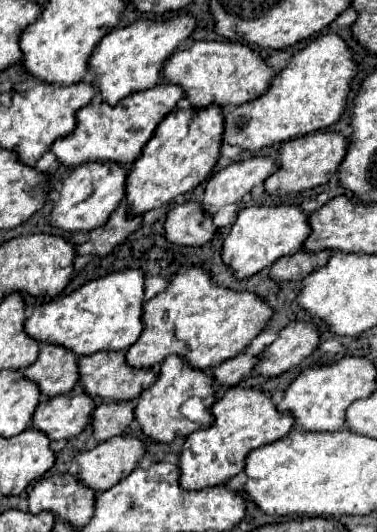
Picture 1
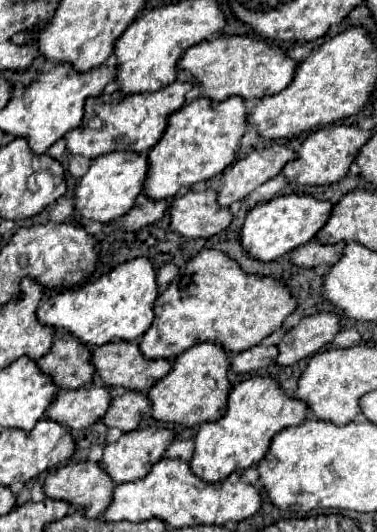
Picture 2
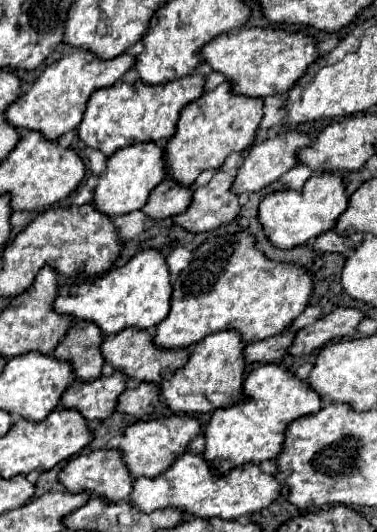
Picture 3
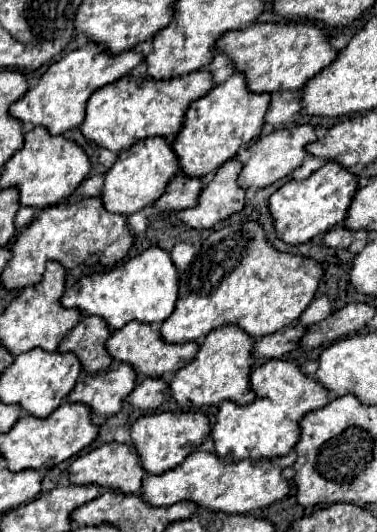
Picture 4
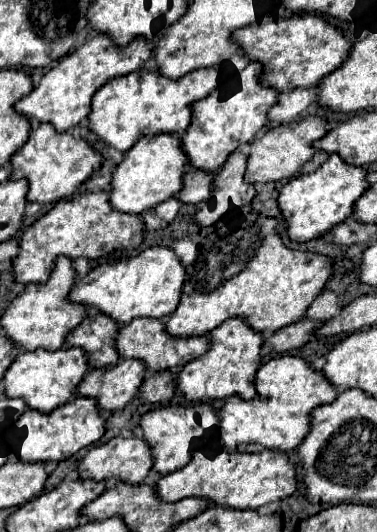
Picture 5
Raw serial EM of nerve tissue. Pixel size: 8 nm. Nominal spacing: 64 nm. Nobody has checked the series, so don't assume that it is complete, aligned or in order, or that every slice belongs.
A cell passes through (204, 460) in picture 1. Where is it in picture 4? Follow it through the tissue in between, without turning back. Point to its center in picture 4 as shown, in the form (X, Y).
(266, 429)

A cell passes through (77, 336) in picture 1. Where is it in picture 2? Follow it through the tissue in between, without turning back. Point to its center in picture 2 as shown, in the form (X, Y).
(118, 307)

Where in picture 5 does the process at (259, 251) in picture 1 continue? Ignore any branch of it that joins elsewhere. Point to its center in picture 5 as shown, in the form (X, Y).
(312, 205)

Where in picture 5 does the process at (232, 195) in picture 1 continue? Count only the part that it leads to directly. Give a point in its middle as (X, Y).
(284, 150)

